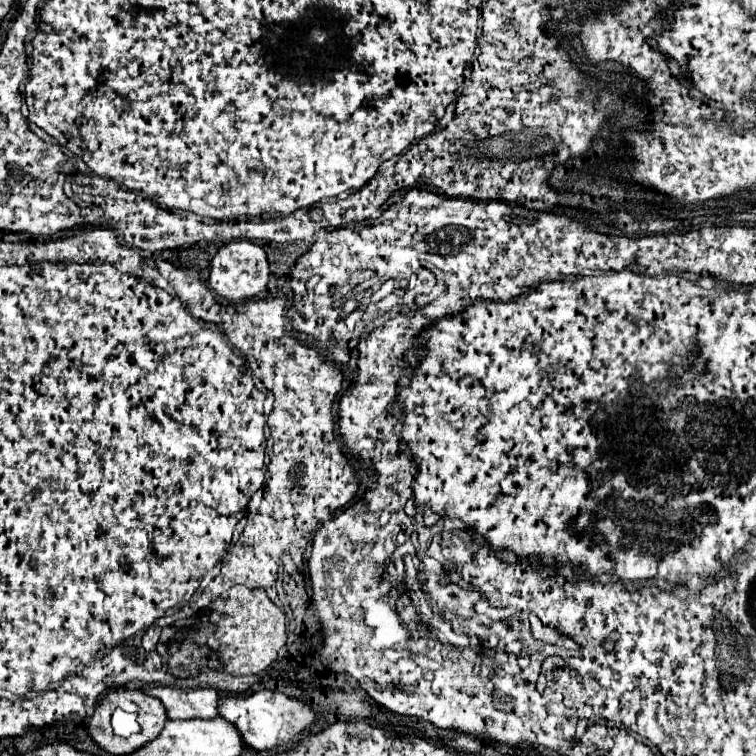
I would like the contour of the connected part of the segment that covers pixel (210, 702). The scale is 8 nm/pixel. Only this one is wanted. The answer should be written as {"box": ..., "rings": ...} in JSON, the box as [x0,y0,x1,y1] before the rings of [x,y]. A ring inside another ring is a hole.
{"box":[146,687,220,721],"rings":[[[150,687],[146,689],[148,695],[160,699],[168,711],[170,719],[184,721],[184,719],[212,719],[218,715],[218,701],[220,693],[216,689],[172,689],[172,687]]]}

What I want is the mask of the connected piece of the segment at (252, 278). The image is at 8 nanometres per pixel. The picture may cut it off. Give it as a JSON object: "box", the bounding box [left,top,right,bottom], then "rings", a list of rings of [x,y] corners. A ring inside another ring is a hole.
{"box":[208,241,270,303],"rings":[[[232,241],[232,243],[224,245],[212,259],[208,283],[220,299],[230,301],[230,303],[240,303],[240,301],[246,301],[246,293],[254,293],[254,297],[258,293],[262,293],[266,289],[268,275],[270,275],[268,259],[266,259],[266,253],[262,247],[258,247],[250,241]]]}

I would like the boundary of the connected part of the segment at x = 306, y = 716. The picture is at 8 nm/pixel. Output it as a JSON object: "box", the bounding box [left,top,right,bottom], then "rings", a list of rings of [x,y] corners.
{"box":[220,689,316,751],"rings":[[[262,689],[250,697],[224,697],[220,701],[220,717],[236,725],[244,743],[254,751],[272,751],[272,749],[286,749],[298,743],[304,731],[316,721],[316,713],[312,705],[300,701],[296,697],[288,697],[280,691]]]}

